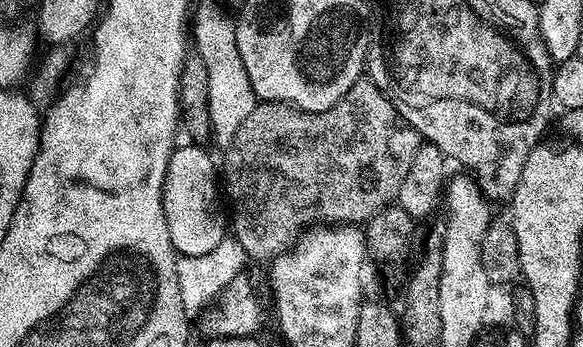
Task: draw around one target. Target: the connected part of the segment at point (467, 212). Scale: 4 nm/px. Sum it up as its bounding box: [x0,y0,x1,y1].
[437,172,513,329]

